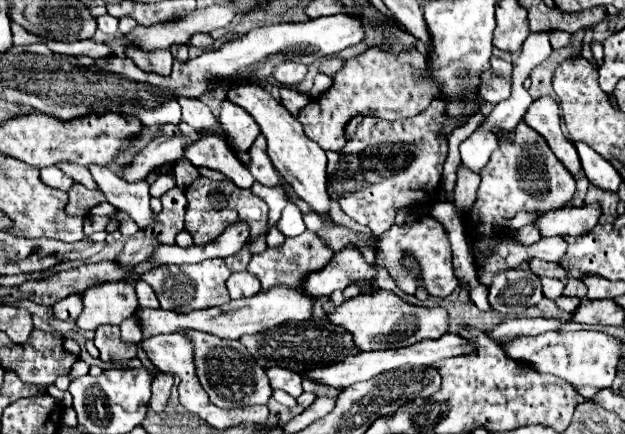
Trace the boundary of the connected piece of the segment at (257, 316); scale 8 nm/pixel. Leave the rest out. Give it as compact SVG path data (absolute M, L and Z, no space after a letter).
M298 286L298 288L270 288L268 292L258 292L252 298L230 300L228 304L212 306L208 310L198 310L198 312L188 312L188 314L166 312L162 308L156 308L156 310L138 310L138 316L142 324L142 334L144 334L142 338L164 334L164 332L186 332L186 330L200 330L200 332L208 332L220 338L240 338L244 334L264 332L282 322L308 320L310 310L312 310L312 300L304 294L302 286Z

